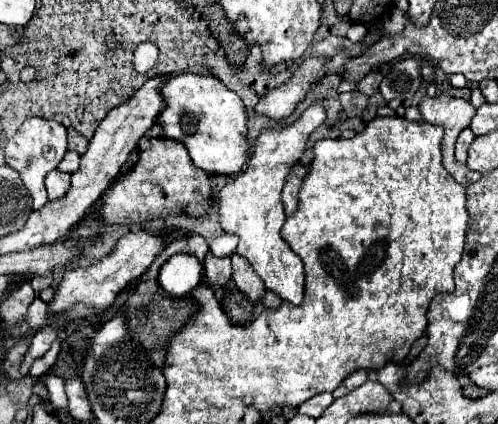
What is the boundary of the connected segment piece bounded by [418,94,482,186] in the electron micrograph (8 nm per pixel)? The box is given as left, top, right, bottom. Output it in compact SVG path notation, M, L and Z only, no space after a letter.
M442 94L442 96L434 96L434 98L424 96L418 104L418 110L428 124L438 124L444 128L442 164L448 170L448 174L452 174L452 178L462 186L480 180L482 176L478 172L472 172L464 164L456 164L456 158L454 158L456 138L464 128L470 126L470 120L476 114L476 108L462 98Z

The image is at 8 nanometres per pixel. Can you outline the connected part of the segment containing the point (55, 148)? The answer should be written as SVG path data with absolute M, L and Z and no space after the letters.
M28 118L18 132L6 142L6 164L22 174L24 186L30 190L34 198L34 210L40 210L48 198L46 198L46 188L44 188L44 178L48 172L52 172L60 160L66 154L66 128L54 120L44 120L44 118Z

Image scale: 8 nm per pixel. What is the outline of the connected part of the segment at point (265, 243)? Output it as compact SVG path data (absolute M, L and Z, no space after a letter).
M312 104L302 112L302 116L284 128L264 130L254 146L250 164L244 172L232 178L220 190L220 224L228 234L238 236L236 254L246 258L254 272L264 280L266 288L276 292L282 300L298 306L304 298L304 266L302 260L292 252L292 248L282 240L280 228L286 220L282 204L282 188L292 172L294 164L300 164L310 134L322 126L326 120L326 110L320 104Z

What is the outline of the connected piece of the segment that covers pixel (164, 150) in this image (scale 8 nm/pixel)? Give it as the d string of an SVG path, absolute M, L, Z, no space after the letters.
M152 138L150 148L146 152L140 152L132 172L118 178L104 190L96 216L100 216L104 224L140 226L154 218L166 218L168 214L188 214L204 218L210 202L210 176L204 170L194 168L184 144L178 144L178 140L170 138Z

